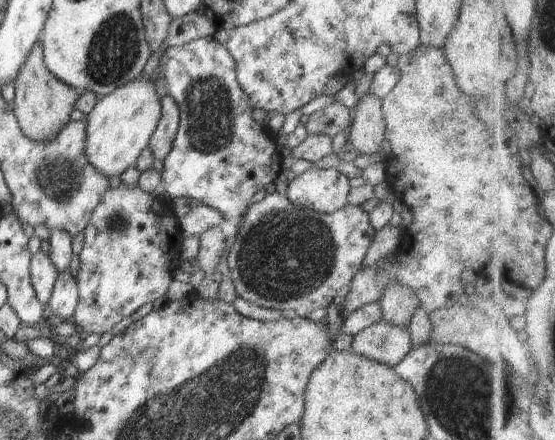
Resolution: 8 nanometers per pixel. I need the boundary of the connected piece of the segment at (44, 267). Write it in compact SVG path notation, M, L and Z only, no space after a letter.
M43 251L32 255L30 275L37 300L47 309L59 273Z

